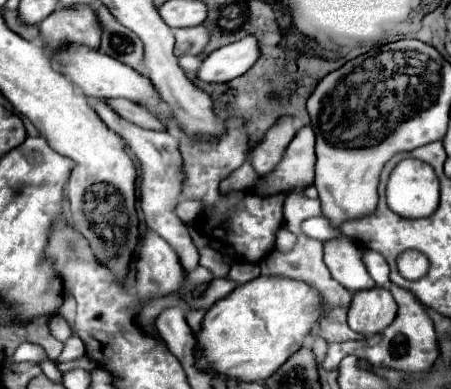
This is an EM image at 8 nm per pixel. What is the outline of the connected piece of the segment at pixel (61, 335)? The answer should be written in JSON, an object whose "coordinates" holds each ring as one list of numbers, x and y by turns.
{"coordinates":[[60,315,51,318,49,329,52,335,62,343,65,343,72,334,68,323]]}

